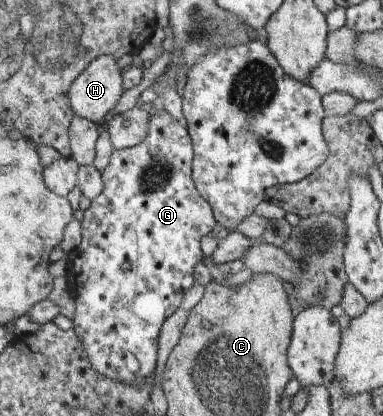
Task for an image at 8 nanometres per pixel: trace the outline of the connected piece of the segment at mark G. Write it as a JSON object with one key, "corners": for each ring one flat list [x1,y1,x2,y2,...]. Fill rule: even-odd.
{"corners":[[164,109,157,114,149,115,149,129,142,142,130,148,113,149,106,168,100,173,103,182,102,190,96,198,90,201,89,207,83,211,83,217,79,221,81,240,70,254,70,266,68,268,70,274,68,277,69,292,74,303,73,317,71,318,73,323,72,330,80,338,85,352,88,353,92,368,102,373,104,378,110,377,110,380,119,380,123,385,140,389,143,386,142,381,148,379,150,374,154,372,156,344,158,344,160,327,164,320,180,306,184,292,192,286,190,270,196,266,197,262,202,260,200,238,214,228,215,216,213,212,210,212,211,206,206,204,206,200,197,191,197,187,193,183,192,160,192,141,189,139,189,133,185,125,172,118]]}

